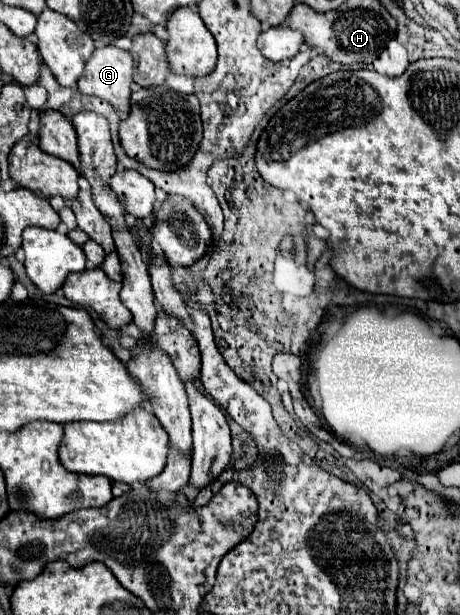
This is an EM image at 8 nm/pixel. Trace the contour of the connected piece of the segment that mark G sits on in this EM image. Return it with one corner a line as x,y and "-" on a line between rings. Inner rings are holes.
114,45
94,51
84,77
78,79
78,89
84,95
100,97
108,101
116,111
130,113
130,93
132,93
134,59
128,51

